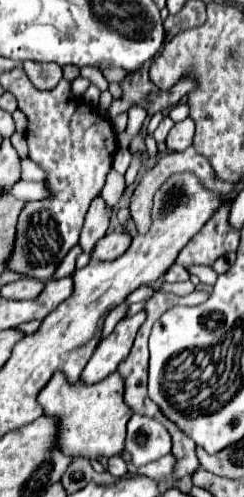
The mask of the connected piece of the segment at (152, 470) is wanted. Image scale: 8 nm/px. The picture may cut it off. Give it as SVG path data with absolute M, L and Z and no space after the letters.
M122 452L120 456L122 456L122 458L126 460L126 464L128 464L128 474L134 474L134 476L150 476L150 478L162 480L162 478L170 478L170 476L172 476L172 470L174 470L174 456L172 456L172 454L168 454L168 456L164 456L164 458L156 460L156 462L150 462L150 464L146 464L146 466L140 466L140 468L136 468L136 466L130 462L130 454Z

